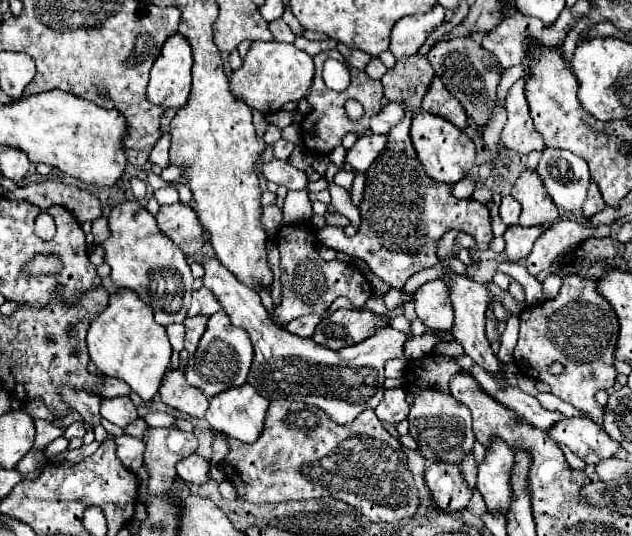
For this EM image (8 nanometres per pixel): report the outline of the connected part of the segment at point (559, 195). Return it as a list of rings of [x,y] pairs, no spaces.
[[[544,148],[538,164],[538,174],[554,204],[564,212],[574,212],[584,206],[588,196],[590,172],[588,164],[568,150]]]

